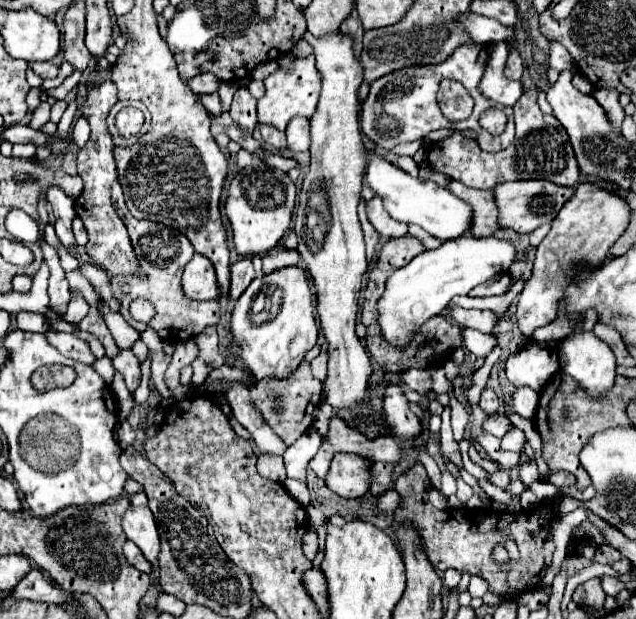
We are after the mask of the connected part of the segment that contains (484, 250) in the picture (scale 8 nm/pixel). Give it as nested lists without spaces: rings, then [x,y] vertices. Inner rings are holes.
[[[460,236],[456,240],[442,242],[436,250],[418,254],[410,264],[388,278],[386,292],[378,300],[382,336],[396,348],[406,346],[410,334],[428,318],[442,314],[454,296],[468,294],[474,286],[494,278],[498,272],[506,272],[514,262],[514,254],[516,248],[510,240],[500,240],[494,236]]]

